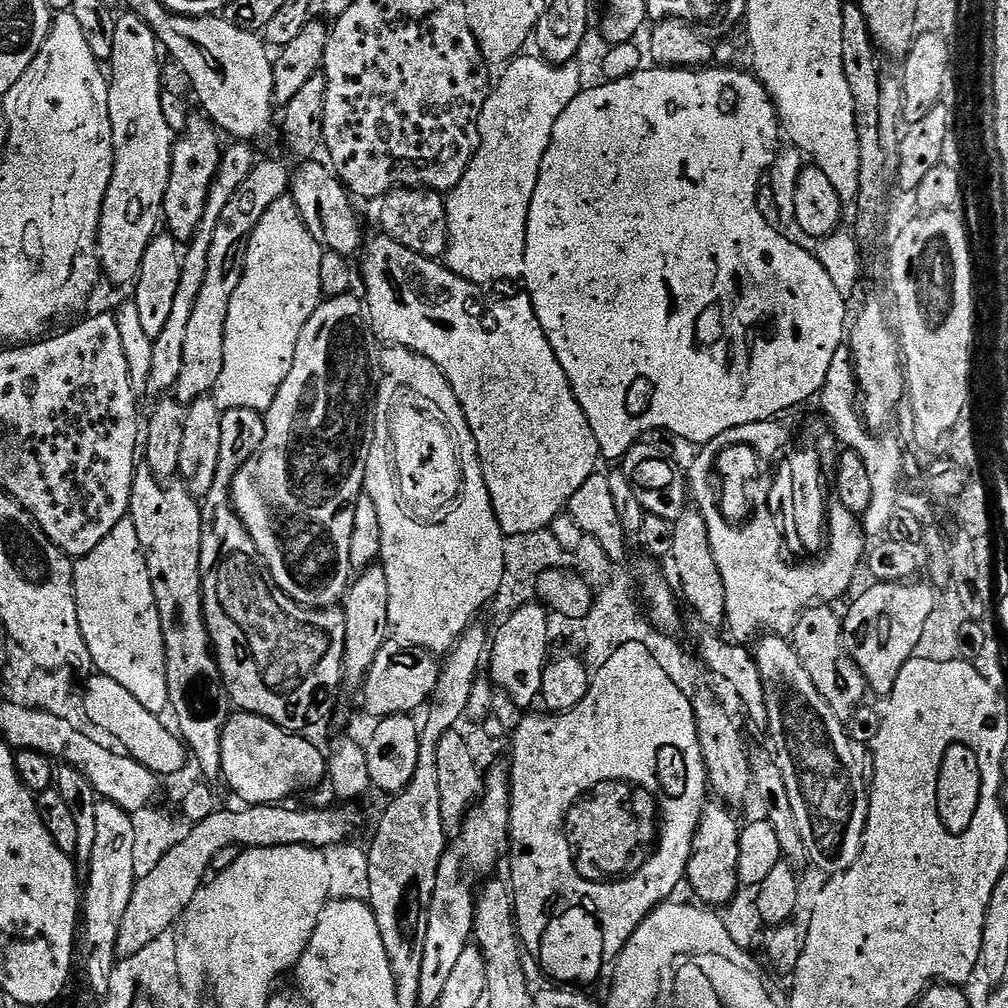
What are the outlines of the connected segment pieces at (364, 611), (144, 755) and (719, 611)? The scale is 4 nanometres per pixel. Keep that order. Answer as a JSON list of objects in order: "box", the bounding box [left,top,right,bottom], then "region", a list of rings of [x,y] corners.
[{"box":[342,566,390,685],"region":[[[369,566],[351,581],[342,601],[346,614],[346,650],[344,651],[344,678],[350,685],[363,685],[368,667],[374,662],[378,650],[382,650],[384,641],[389,639],[388,599],[390,586],[386,586],[386,574],[383,567]]]},{"box":[82,675,188,778],"region":[[[93,675],[93,679],[87,684],[86,692],[82,694],[82,704],[86,716],[89,716],[92,724],[98,728],[105,728],[107,732],[120,738],[123,745],[128,749],[129,756],[140,764],[146,766],[150,771],[161,778],[167,778],[174,774],[180,773],[186,762],[188,763],[188,751],[184,742],[172,731],[164,726],[163,720],[157,713],[146,710],[138,698],[131,694],[126,687],[119,685],[118,682],[109,676]]]},{"box":[671,508,727,630],"region":[[[688,508],[676,521],[673,521],[672,525],[671,559],[680,580],[683,601],[692,606],[695,612],[693,615],[704,623],[705,627],[718,630],[727,621],[726,592],[721,571],[718,570],[718,564],[714,560],[712,543],[709,540],[709,528],[706,526],[705,518],[699,509]]]}]

